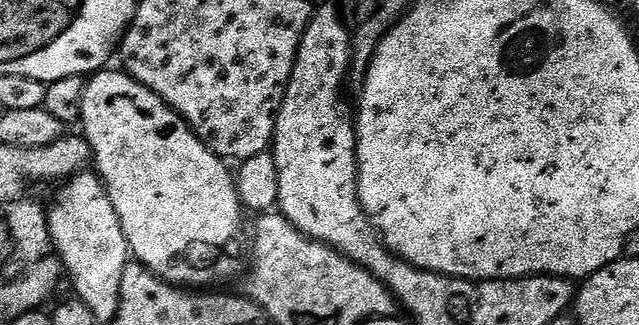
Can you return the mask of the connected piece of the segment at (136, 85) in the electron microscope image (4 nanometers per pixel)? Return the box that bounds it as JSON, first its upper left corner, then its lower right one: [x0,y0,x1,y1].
[80,71,244,287]

